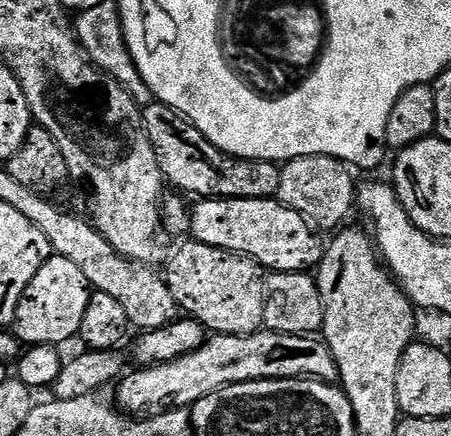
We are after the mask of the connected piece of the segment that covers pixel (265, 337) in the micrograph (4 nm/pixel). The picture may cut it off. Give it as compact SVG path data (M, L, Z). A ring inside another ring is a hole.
M266 329L257 330L252 335L212 334L193 353L185 353L185 357L134 370L128 370L114 388L114 402L118 410L132 417L150 417L164 415L166 411L189 409L201 401L201 397L209 397L209 393L241 381L309 378L335 381L339 377L337 361L322 338L315 335L282 335Z

